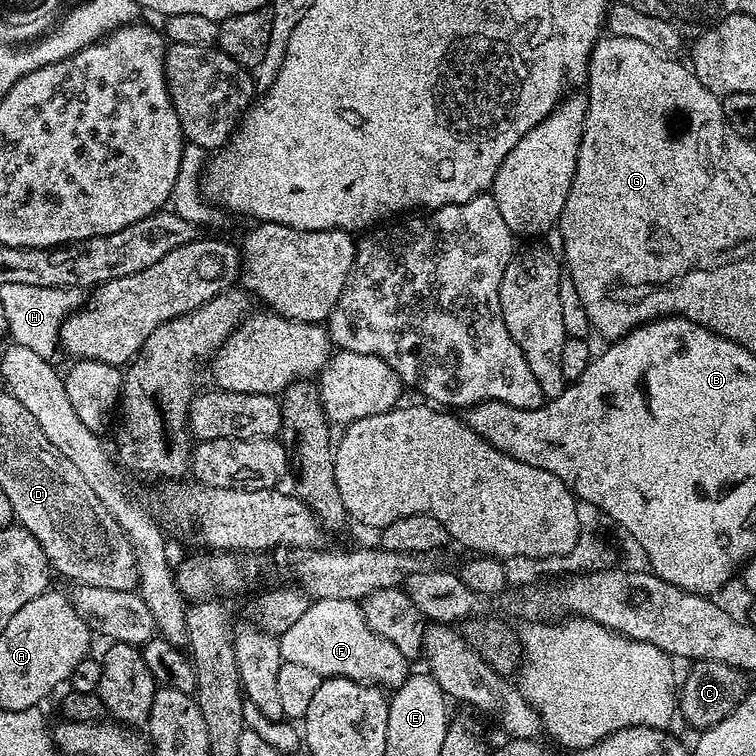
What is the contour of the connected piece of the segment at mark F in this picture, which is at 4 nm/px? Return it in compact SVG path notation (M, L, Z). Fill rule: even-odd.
M326 598L312 600L306 614L283 632L280 637L280 658L283 663L294 666L306 666L322 678L345 676L359 684L371 684L385 690L395 690L402 686L410 675L409 657L386 642L366 625L361 605L354 600Z

